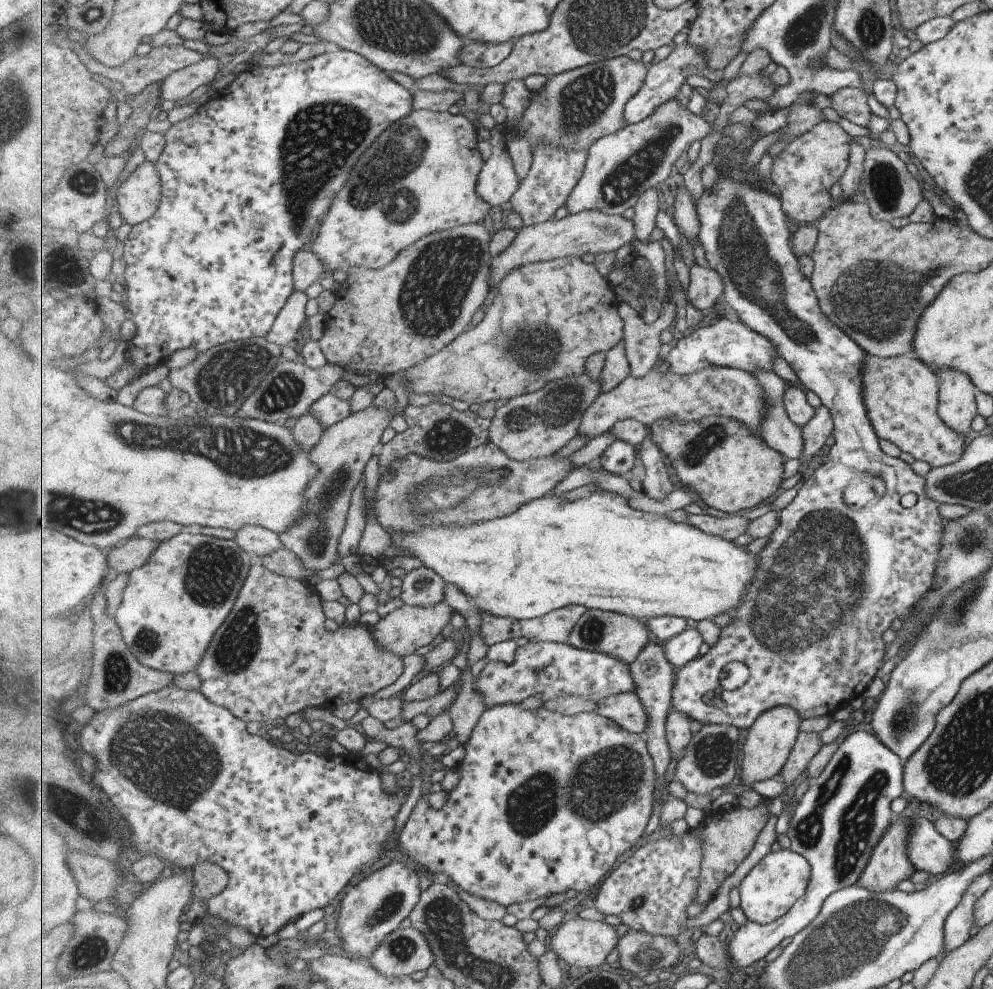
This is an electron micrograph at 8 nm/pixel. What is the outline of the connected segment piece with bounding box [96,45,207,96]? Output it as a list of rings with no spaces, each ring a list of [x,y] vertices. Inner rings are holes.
[[[164,45],[153,47],[147,55],[136,54],[124,66],[106,66],[96,61],[96,68],[104,68],[109,81],[122,83],[123,96],[134,96],[154,82],[162,84],[174,72],[199,63],[206,56],[184,45]]]

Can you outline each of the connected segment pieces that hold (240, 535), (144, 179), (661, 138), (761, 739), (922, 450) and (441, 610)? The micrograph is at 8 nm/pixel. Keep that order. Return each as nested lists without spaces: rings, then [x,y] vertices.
[[[247,525],[237,532],[235,540],[255,559],[264,558],[286,547],[278,533],[261,525]]]
[[[146,160],[119,186],[117,207],[123,222],[131,225],[150,220],[162,202],[163,176],[157,163]]]
[[[677,98],[660,106],[650,118],[630,125],[616,134],[598,140],[590,151],[584,178],[568,200],[571,214],[584,210],[604,210],[608,214],[626,215],[638,204],[644,192],[670,178],[678,158],[690,149],[692,142],[704,140],[714,126],[700,115],[680,106]]]
[[[776,706],[776,708],[768,710],[768,712],[764,712],[763,716],[760,716],[758,722],[749,729],[748,736],[746,736],[742,771],[744,784],[750,787],[754,786],[756,782],[777,780],[782,777],[796,744],[799,744],[801,723],[800,712],[792,706]]]
[[[866,353],[859,372],[862,372],[868,420],[879,440],[896,444],[901,452],[928,462],[933,469],[952,464],[964,454],[965,437],[950,430],[937,414],[937,376],[924,362],[911,356],[880,358]]]
[[[447,601],[431,608],[404,605],[385,616],[376,626],[372,627],[374,638],[380,642],[380,648],[386,648],[394,654],[408,656],[408,654],[413,654],[415,649],[418,650],[418,648],[432,644],[434,639],[442,634],[444,628],[450,626],[447,624],[451,623],[453,611],[455,611],[454,608]]]

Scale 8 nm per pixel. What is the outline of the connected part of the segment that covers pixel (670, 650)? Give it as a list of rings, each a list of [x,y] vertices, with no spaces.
[[[690,628],[667,642],[665,648],[668,659],[678,669],[682,669],[700,658],[704,643],[706,643],[704,634],[698,628]]]

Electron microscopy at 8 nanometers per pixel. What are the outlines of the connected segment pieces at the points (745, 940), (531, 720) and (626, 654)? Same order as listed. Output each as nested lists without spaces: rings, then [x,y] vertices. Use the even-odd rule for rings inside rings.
[[[854,732],[840,744],[824,772],[793,808],[789,824],[792,848],[811,864],[807,892],[787,916],[768,925],[749,922],[742,907],[729,909],[741,926],[730,945],[732,966],[738,971],[759,969],[774,948],[786,938],[796,937],[817,918],[828,896],[858,883],[874,846],[896,817],[890,805],[902,794],[903,766],[904,762],[886,744],[868,732]]]
[[[498,704],[486,710],[472,739],[466,746],[465,759],[459,765],[461,782],[456,789],[449,792],[447,805],[443,809],[434,810],[429,798],[422,796],[400,834],[401,842],[399,843],[404,857],[422,870],[423,874],[427,875],[429,872],[439,874],[439,879],[444,876],[448,877],[454,884],[470,894],[504,907],[538,900],[544,896],[564,894],[572,889],[578,893],[588,892],[596,884],[602,882],[617,869],[629,852],[633,852],[643,843],[648,822],[652,820],[652,812],[656,804],[656,789],[659,786],[655,760],[646,737],[627,730],[618,722],[597,711],[570,715],[552,712],[543,707],[528,711],[520,705],[522,704]]]
[[[589,609],[572,634],[570,644],[580,649],[610,654],[610,656],[616,656],[628,664],[635,664],[650,642],[652,641],[650,634],[648,634],[648,628],[639,618],[620,612]]]

